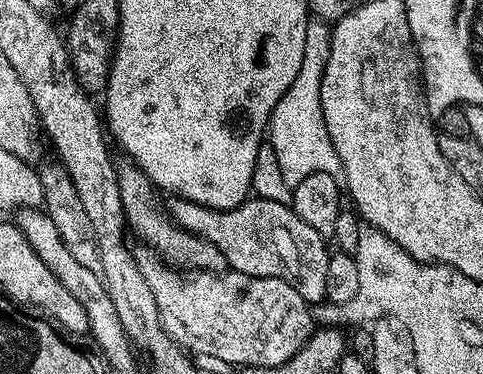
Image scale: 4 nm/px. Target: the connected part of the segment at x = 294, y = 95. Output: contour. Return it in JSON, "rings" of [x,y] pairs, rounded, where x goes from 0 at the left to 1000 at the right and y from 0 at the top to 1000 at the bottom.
{"rings":[[[671,56],[640,59],[634,78],[634,131],[625,152],[625,184],[617,184],[617,206],[609,217],[609,227],[563,294],[561,324],[555,329],[555,377],[576,406],[590,473],[609,489],[621,487],[646,460],[673,455],[677,444],[673,439],[675,414],[679,414],[677,396],[658,388],[631,390],[629,380],[642,356],[640,332],[636,334],[638,318],[654,313],[654,286],[642,289],[642,238],[660,246],[663,233],[654,217],[667,217],[671,206],[685,131],[681,64]]]}

